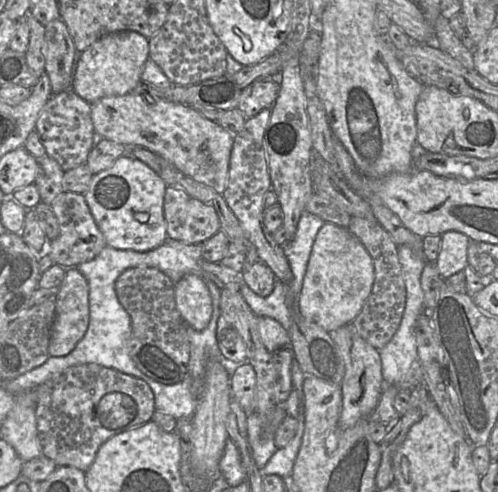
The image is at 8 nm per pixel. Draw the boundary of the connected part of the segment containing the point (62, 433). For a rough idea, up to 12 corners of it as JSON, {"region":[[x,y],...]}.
{"region":[[94,363],[35,390],[42,455],[83,472],[151,421],[146,382]]}

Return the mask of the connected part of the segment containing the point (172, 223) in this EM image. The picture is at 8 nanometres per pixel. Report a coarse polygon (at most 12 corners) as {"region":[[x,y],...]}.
{"region":[[167,186],[169,239],[203,244],[221,230],[215,209]]}

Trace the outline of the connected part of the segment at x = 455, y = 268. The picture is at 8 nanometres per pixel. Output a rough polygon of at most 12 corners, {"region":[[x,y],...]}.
{"region":[[457,231],[441,235],[434,265],[443,279],[468,265],[471,239]]}

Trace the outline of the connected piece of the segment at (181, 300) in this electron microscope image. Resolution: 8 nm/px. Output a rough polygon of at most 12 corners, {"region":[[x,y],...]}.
{"region":[[202,278],[176,282],[175,302],[188,326],[201,331],[212,314]]}

